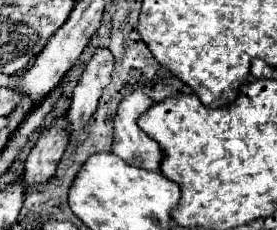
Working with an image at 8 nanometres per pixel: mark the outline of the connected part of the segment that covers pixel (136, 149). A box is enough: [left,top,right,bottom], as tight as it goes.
[112,92,162,172]

